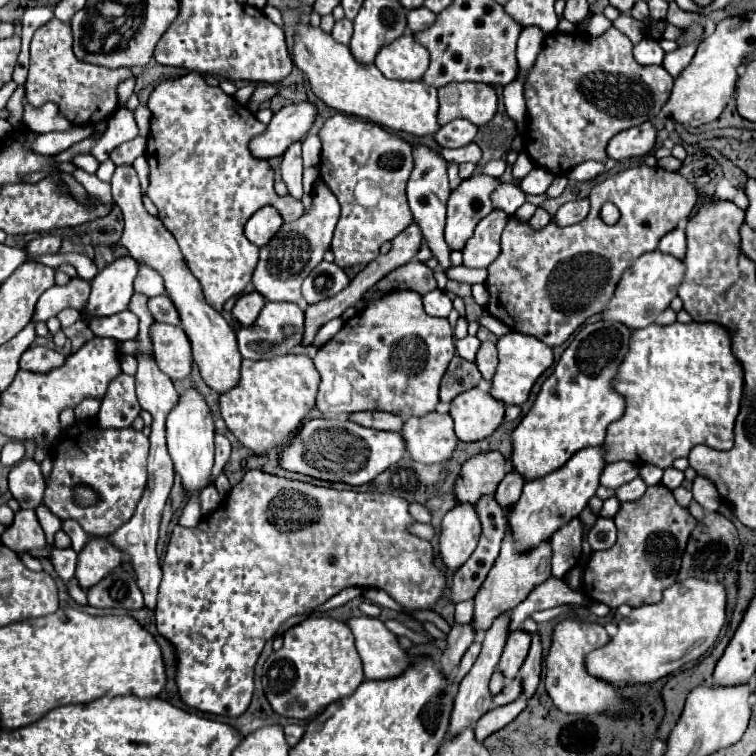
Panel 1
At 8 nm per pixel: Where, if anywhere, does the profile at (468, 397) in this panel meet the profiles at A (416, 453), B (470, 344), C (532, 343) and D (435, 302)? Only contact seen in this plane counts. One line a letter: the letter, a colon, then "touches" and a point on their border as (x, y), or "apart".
A: touches (453, 424)
B: apart
C: touches (497, 398)
D: apart

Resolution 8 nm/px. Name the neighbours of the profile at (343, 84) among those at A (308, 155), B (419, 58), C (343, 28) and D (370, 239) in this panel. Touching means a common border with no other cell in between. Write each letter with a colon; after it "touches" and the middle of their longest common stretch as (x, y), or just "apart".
A: apart
B: touches (393, 78)
C: touches (337, 41)
D: touches (367, 120)

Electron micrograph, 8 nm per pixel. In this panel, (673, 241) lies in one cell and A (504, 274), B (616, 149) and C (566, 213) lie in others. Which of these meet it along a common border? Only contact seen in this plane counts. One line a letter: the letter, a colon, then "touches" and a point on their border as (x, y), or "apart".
A: touches (665, 234)
B: apart
C: apart

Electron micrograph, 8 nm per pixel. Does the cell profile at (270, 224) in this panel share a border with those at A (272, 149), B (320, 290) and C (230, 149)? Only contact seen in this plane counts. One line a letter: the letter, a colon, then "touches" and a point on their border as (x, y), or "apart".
A: apart
B: apart
C: touches (251, 216)

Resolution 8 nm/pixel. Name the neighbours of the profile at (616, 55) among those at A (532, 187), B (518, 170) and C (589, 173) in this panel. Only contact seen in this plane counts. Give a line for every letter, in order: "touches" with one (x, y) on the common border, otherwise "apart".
A: touches (546, 169)
B: touches (529, 157)
C: touches (584, 162)

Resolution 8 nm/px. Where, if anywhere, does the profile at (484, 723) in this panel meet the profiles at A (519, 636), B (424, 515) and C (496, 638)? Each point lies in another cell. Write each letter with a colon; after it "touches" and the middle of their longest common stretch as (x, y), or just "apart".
A: apart
B: apart
C: touches (483, 715)

